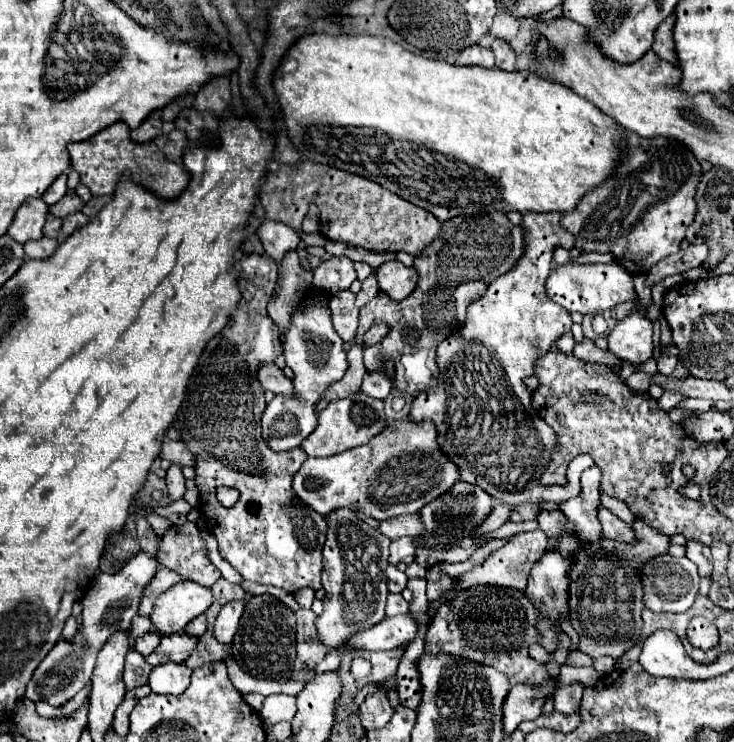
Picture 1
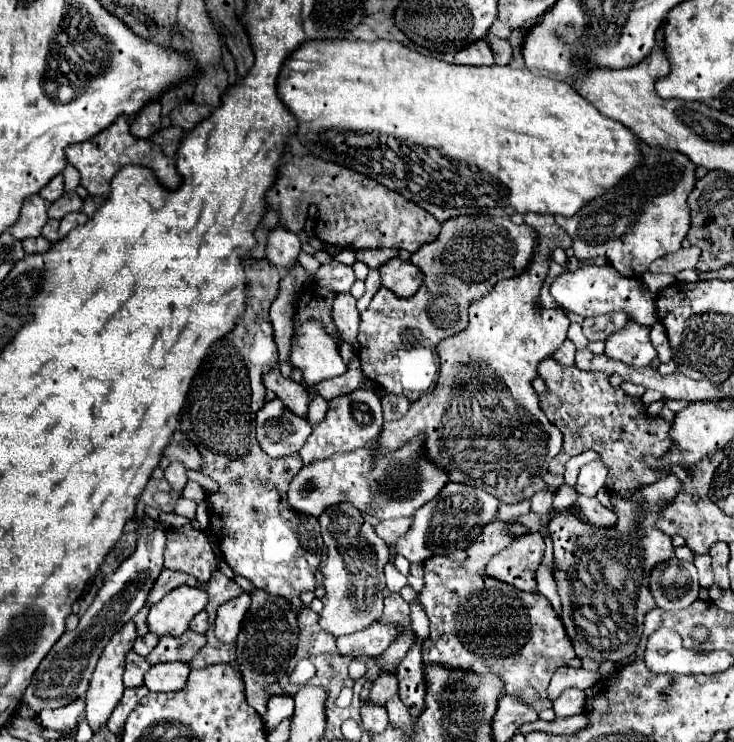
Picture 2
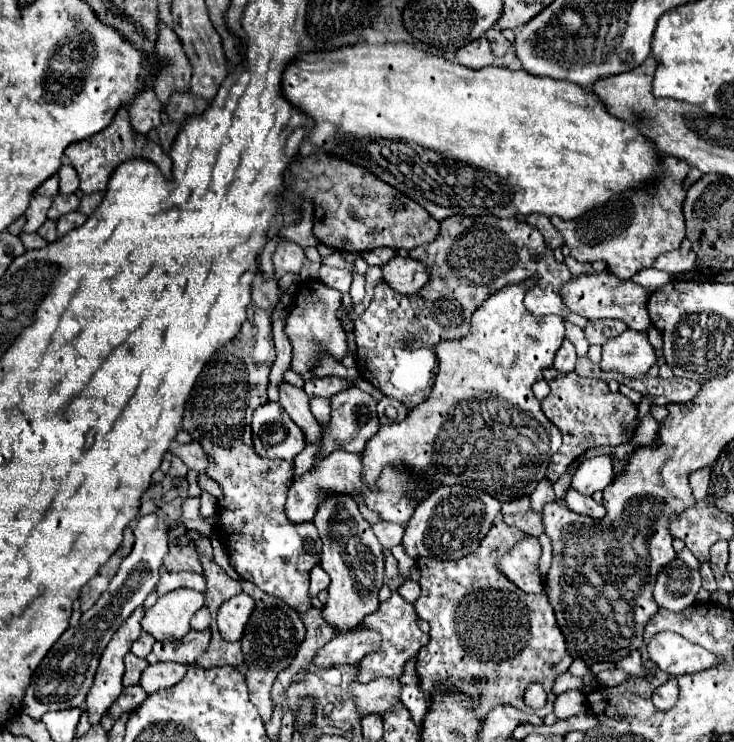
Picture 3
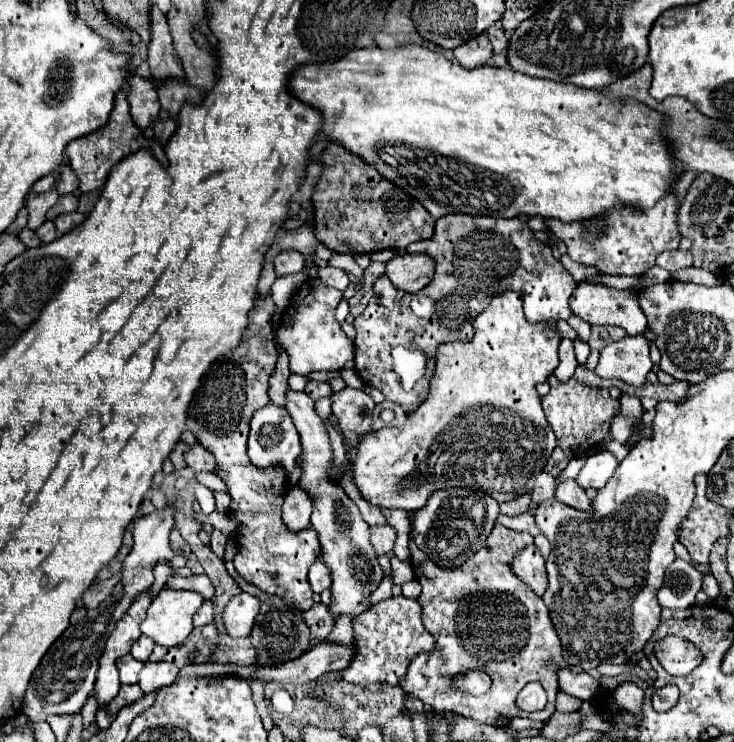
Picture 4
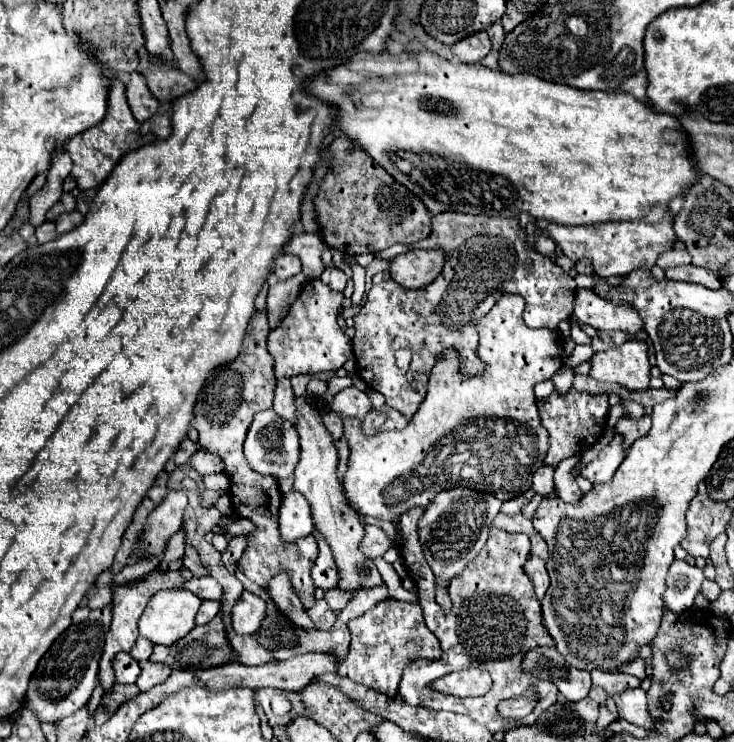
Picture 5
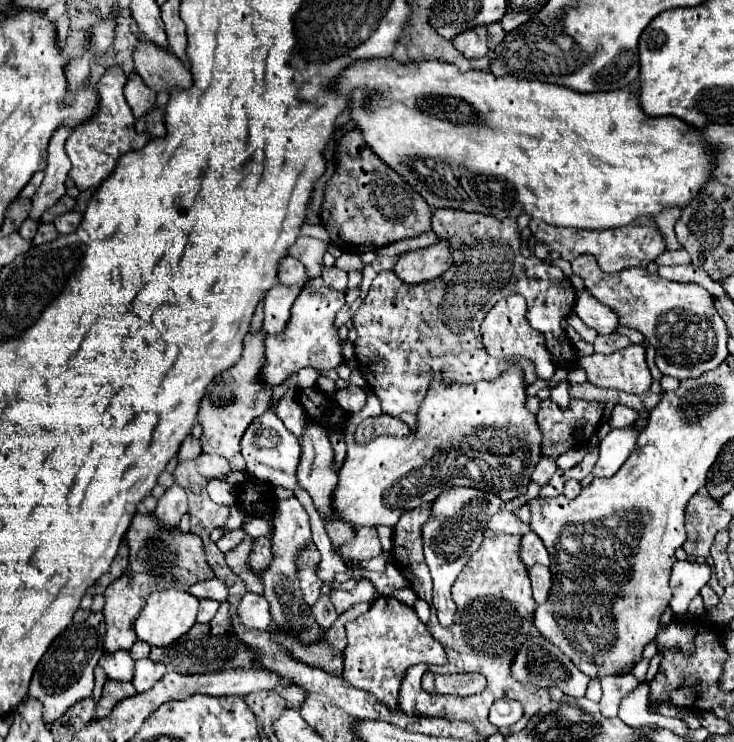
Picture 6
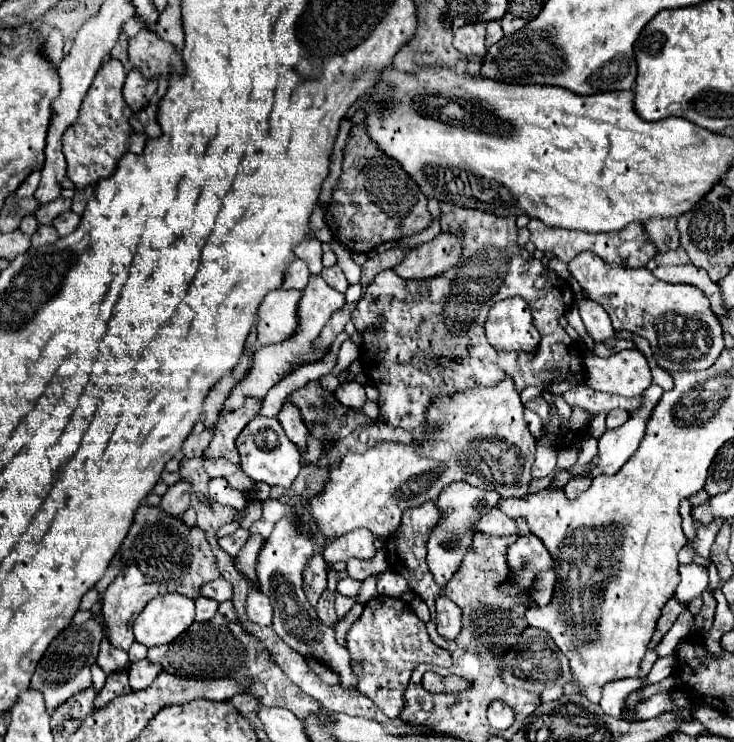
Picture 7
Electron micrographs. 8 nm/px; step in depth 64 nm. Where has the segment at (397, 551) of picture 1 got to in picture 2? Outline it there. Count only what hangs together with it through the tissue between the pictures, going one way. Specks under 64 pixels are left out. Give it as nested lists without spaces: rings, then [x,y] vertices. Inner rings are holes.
[[[450,482],[430,502],[414,512],[410,530],[402,538],[398,538],[392,554],[402,554],[410,562],[424,562],[430,556],[450,556],[456,550],[468,550],[474,538],[482,534],[484,526],[488,526],[496,518],[498,504],[500,502],[492,494],[480,488]]]

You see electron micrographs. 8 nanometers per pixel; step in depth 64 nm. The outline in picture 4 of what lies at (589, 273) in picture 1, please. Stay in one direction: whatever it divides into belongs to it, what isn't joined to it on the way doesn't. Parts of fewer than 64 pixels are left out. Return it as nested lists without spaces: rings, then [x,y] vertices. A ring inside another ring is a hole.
[[[578,282],[572,298],[570,298],[572,312],[588,322],[590,326],[620,326],[626,334],[642,334],[646,330],[646,316],[642,314],[636,296],[630,290],[612,290],[606,286],[594,286],[588,282]]]

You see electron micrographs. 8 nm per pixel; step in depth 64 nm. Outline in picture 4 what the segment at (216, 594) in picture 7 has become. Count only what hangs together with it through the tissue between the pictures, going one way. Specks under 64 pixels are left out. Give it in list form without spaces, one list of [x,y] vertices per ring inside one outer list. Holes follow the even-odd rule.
[[[192,574],[188,578],[180,578],[180,576],[168,576],[166,580],[166,588],[172,590],[194,590],[198,594],[202,594],[206,600],[214,598],[214,584],[206,578],[206,574]]]

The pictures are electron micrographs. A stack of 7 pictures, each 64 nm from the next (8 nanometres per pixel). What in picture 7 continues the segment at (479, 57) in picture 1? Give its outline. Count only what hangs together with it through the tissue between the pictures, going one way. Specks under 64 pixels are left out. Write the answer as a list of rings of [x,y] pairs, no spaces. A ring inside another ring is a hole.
[[[474,22],[466,24],[458,30],[454,30],[454,48],[460,50],[462,54],[486,54],[486,44],[484,44],[484,34],[486,34],[486,22]]]

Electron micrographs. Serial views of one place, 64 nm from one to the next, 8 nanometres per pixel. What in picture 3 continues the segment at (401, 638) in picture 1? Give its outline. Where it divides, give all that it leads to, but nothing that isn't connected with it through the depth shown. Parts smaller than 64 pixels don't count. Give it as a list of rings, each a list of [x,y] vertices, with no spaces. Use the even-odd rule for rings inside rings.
[[[352,630],[348,634],[334,636],[318,654],[314,656],[312,666],[314,668],[338,668],[342,664],[358,664],[362,656],[366,656],[370,650],[376,650],[380,646],[380,636],[376,632],[360,632]]]

